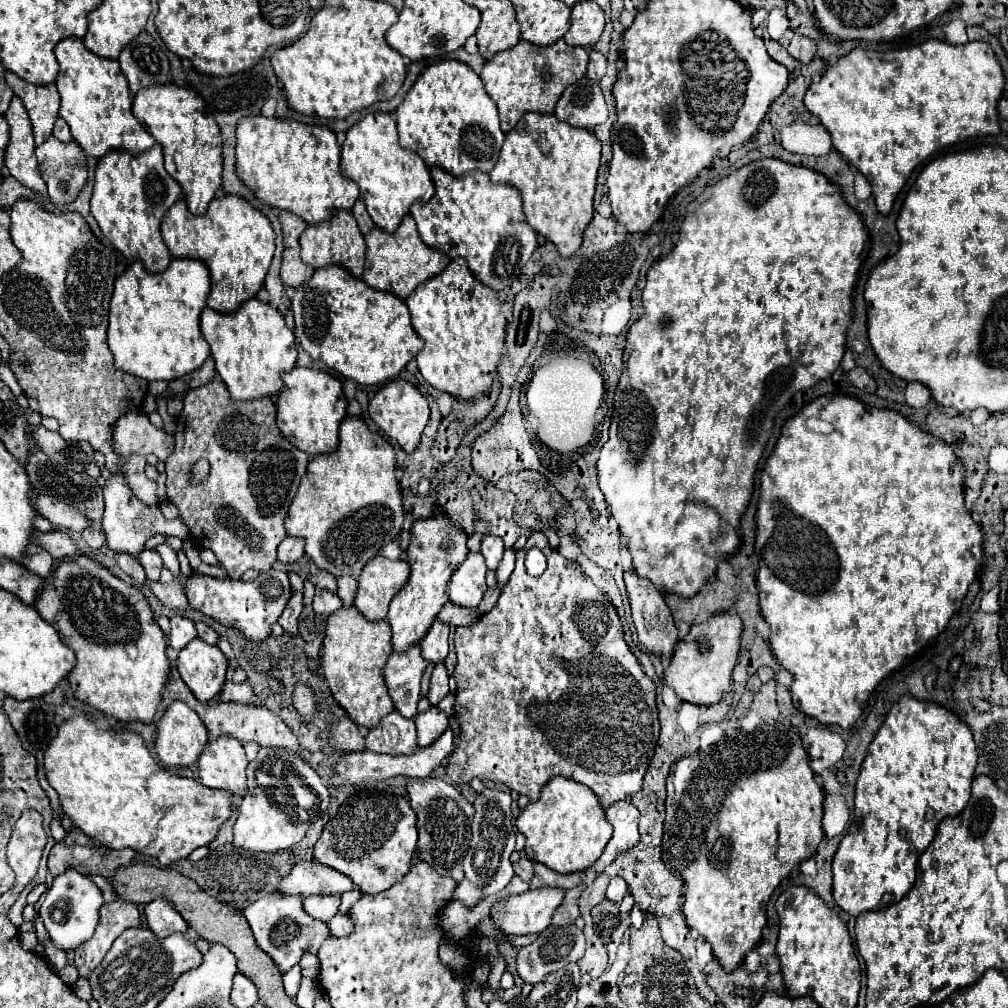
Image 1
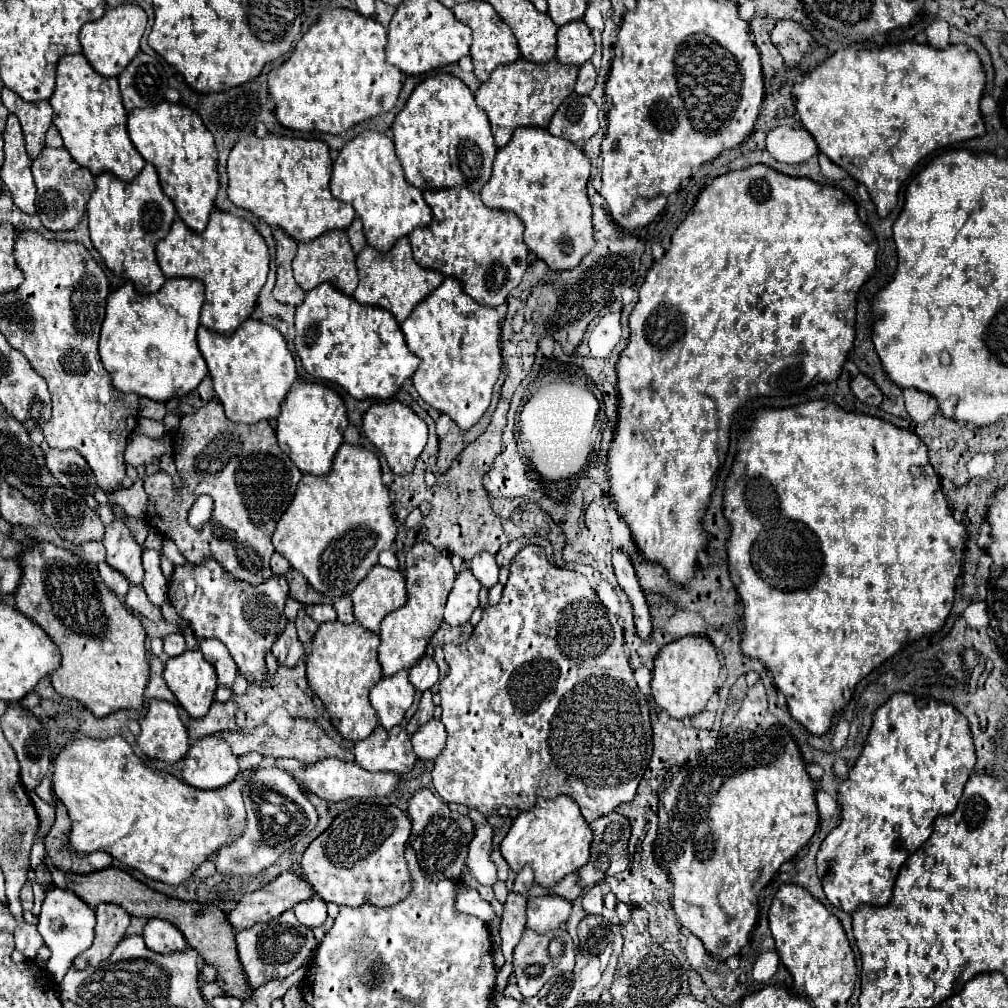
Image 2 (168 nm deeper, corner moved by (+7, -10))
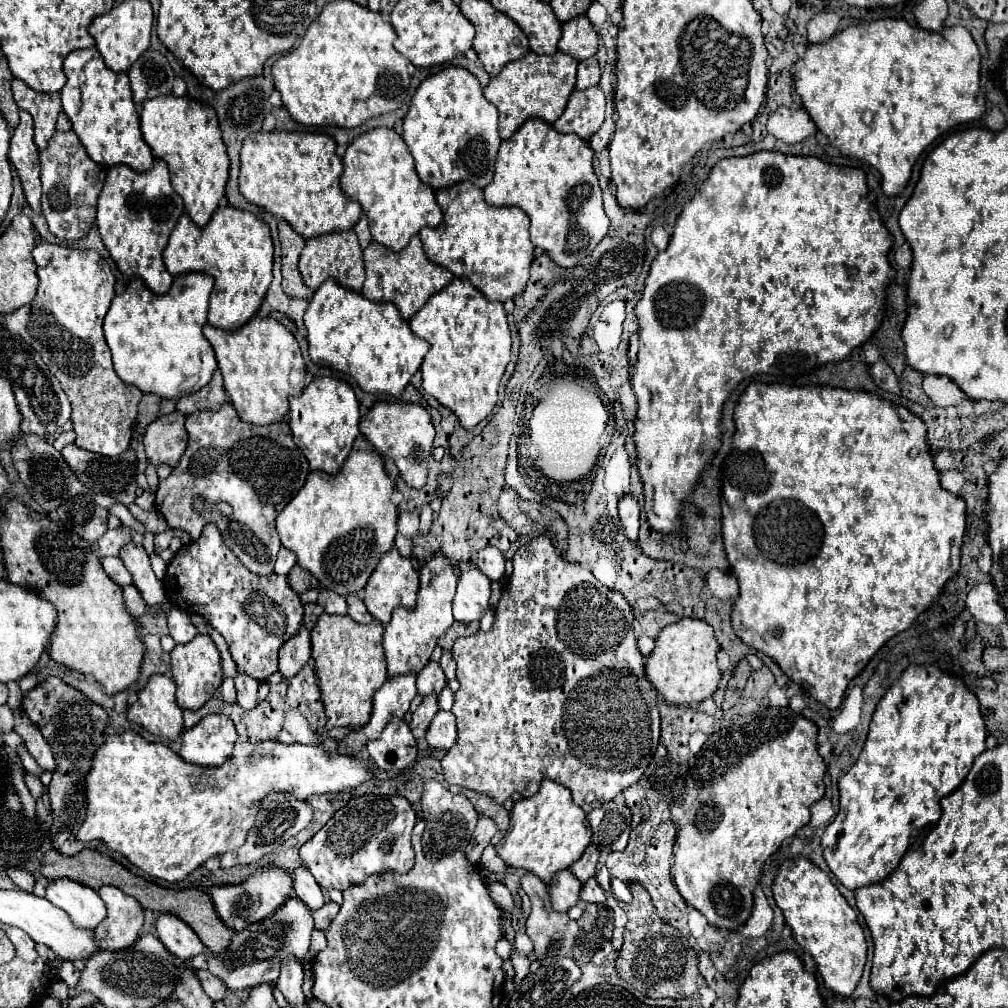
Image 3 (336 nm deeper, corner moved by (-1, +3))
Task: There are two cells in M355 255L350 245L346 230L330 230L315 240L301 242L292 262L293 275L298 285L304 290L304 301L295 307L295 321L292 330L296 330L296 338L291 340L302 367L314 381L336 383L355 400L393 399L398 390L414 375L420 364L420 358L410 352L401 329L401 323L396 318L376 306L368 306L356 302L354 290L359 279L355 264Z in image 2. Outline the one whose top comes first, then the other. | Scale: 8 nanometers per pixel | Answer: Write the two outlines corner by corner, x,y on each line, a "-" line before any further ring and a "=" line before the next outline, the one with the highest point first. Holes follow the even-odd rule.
330,230
315,240
301,242
297,246
297,252
292,262
293,275
298,285
305,292
309,292
315,286
323,282
329,282
336,286
340,293
353,296
358,287
359,279
355,264
355,255
350,245
346,230
=
323,282
309,292
305,292
304,301
295,307
292,330
296,330
296,338
292,339
291,343
302,361
305,373
311,375
314,381
335,382
358,401
365,398
380,401
393,399
403,384
414,375
420,364
420,358
410,352
406,345
401,323
398,323
388,310
360,304
353,296
340,293
340,290
329,282

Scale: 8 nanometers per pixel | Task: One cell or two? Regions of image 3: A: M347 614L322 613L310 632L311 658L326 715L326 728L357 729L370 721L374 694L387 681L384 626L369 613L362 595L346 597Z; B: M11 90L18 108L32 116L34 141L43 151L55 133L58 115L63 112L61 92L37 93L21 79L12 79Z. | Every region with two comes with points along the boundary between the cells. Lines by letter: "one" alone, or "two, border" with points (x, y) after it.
A: two, border (347, 614), (360, 623), (369, 623), (375, 620)
B: one

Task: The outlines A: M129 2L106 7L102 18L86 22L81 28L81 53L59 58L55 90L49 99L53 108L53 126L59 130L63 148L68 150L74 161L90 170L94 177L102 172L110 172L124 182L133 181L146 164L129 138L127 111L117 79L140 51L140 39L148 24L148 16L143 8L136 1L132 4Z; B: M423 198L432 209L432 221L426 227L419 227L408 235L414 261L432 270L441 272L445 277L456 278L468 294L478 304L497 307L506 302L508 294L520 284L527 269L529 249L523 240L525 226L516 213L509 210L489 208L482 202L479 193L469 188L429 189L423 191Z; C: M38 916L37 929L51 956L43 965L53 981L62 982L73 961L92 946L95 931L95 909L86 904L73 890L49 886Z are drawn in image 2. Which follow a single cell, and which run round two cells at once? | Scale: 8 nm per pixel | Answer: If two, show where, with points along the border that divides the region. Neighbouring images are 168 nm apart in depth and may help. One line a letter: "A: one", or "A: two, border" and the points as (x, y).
A: two, border (80, 53), (98, 73), (104, 76), (116, 77)
B: one
C: one

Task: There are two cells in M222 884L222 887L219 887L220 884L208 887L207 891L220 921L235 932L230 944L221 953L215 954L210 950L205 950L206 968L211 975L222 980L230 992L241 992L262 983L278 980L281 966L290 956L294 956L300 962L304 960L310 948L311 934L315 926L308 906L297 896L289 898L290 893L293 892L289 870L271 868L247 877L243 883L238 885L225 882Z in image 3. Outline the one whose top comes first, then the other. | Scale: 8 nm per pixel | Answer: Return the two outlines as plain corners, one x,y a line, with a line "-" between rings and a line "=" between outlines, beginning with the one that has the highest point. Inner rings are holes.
271,868
247,877
243,883
220,884
208,887
207,891
220,921
235,932
270,917
292,894
292,877
289,870
=
297,896
287,898
273,915
234,932
230,944
221,953
205,950
207,971
222,980
230,992
241,992
262,983
278,980
281,966
290,956
304,960
315,929
312,912

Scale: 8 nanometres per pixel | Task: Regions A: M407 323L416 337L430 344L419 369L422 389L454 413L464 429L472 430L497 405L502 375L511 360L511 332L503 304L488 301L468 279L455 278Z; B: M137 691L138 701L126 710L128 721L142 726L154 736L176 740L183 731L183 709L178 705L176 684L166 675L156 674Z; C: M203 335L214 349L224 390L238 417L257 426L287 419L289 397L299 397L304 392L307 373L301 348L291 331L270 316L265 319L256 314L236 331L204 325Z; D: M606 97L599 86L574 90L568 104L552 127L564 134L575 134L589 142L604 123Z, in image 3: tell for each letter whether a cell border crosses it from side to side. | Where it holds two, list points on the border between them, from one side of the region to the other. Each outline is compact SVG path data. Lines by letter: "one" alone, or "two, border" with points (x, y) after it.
A: one
B: one
C: one
D: one

